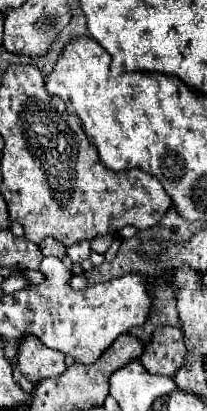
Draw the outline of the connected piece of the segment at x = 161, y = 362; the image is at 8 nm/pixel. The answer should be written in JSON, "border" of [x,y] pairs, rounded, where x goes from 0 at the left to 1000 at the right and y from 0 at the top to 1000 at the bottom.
{"border":[[[768,798],[749,803],[729,832],[691,856],[691,891],[720,910],[836,915],[894,871],[894,832],[884,808],[865,798]]]}

